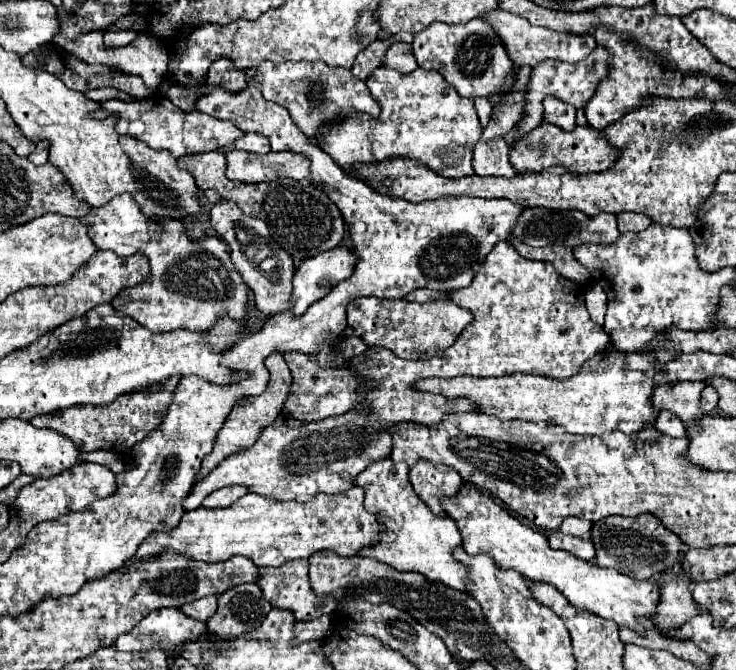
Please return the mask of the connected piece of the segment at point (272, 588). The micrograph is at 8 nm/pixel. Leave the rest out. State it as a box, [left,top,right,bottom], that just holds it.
[257,560,337,620]

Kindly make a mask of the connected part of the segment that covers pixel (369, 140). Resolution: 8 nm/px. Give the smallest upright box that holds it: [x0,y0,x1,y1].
[311,68,481,180]

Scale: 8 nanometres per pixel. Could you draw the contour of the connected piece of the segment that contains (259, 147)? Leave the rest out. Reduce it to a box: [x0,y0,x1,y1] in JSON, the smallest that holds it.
[235,134,271,154]

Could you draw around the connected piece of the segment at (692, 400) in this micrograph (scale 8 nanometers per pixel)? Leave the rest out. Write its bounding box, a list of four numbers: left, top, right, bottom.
[653,382,705,432]

